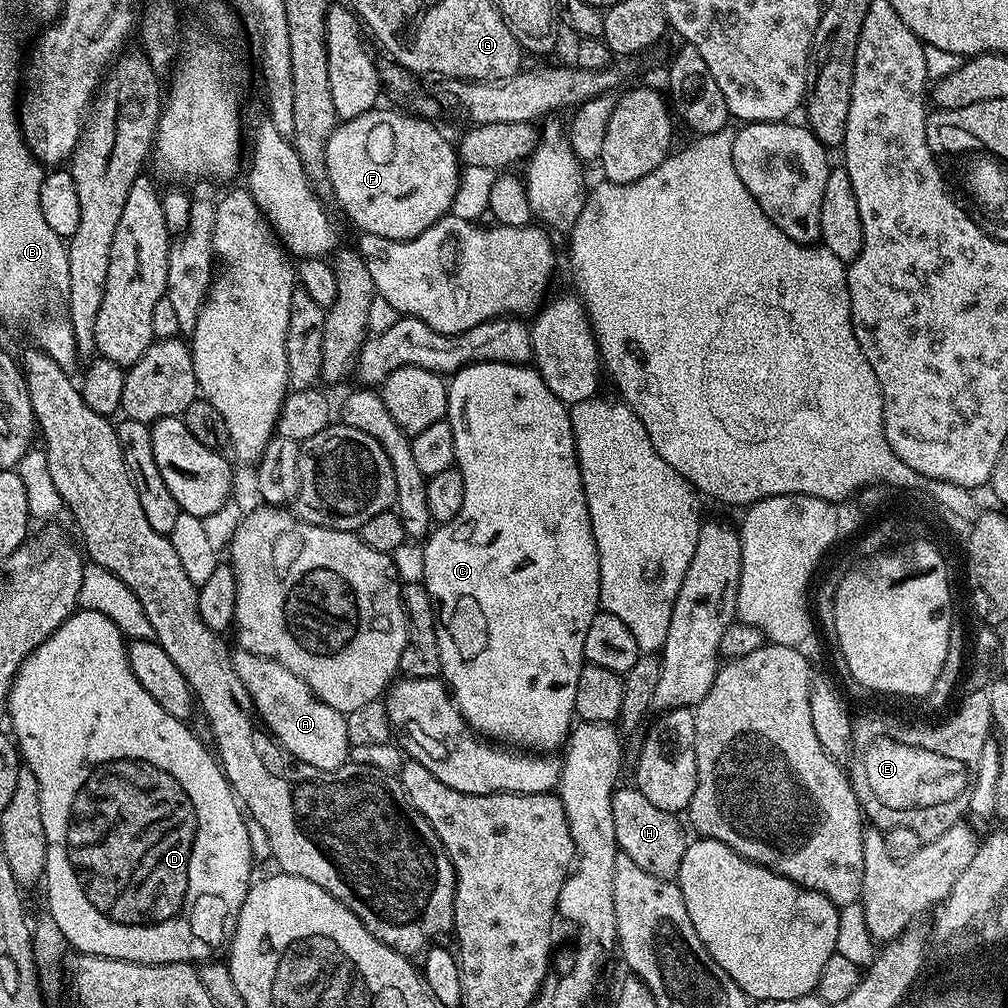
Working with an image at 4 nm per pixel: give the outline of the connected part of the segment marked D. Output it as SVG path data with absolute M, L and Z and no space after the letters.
M94 610L73 612L58 630L54 630L54 634L50 634L50 638L46 638L20 663L12 679L12 689L8 692L6 719L12 723L10 732L16 747L20 749L23 767L29 768L38 782L42 830L46 830L42 888L48 891L46 909L58 924L58 930L68 939L69 945L85 956L105 956L135 964L211 961L215 957L212 955L220 947L225 947L230 926L235 925L238 910L248 893L254 865L252 840L244 825L245 817L238 797L224 777L219 759L187 728L189 725L185 721L174 718L174 714L166 714L166 710L162 710L162 706L158 706L158 702L154 702L154 698L142 690L138 678L134 678L130 670L126 640L120 628L114 626L106 614L98 614Z

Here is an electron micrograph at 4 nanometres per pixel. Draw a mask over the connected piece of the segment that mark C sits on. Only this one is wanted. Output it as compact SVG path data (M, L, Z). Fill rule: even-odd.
M485 362L484 364L466 364L459 372L451 377L448 384L448 415L446 419L454 430L454 454L456 455L455 467L460 469L462 482L466 482L466 498L462 498L462 510L449 522L431 529L430 535L423 541L424 547L424 577L422 583L424 589L430 594L432 606L436 609L436 633L438 634L438 654L440 655L440 676L445 685L450 689L450 695L457 708L460 709L464 720L472 728L473 732L484 738L491 738L496 742L507 742L512 746L519 746L524 750L556 750L567 741L569 732L574 727L576 716L576 695L578 694L578 678L585 666L584 643L586 642L586 630L590 630L590 622L594 622L596 613L601 611L600 606L600 559L598 558L598 546L594 542L590 514L586 506L586 494L582 486L582 474L576 457L576 439L570 422L569 405L563 404L554 394L550 394L550 386L542 382L542 378L536 373L535 367L528 364L503 364L502 362Z

